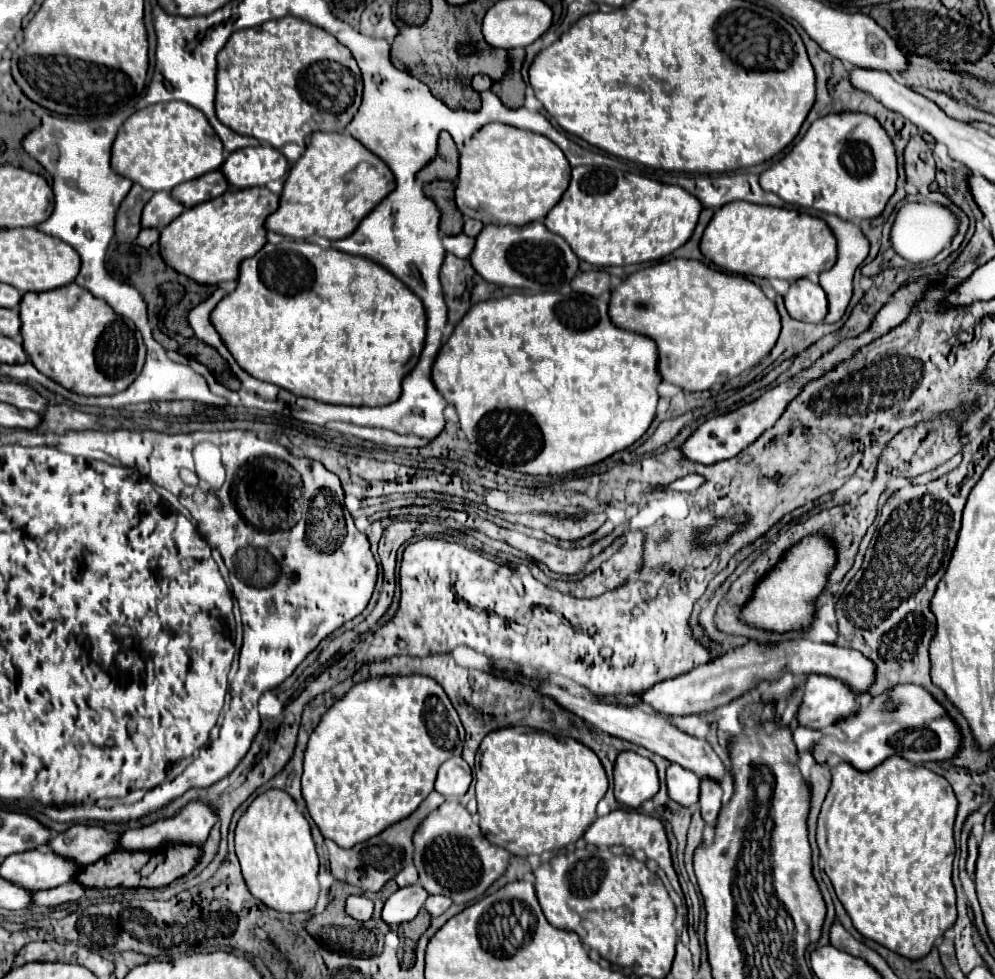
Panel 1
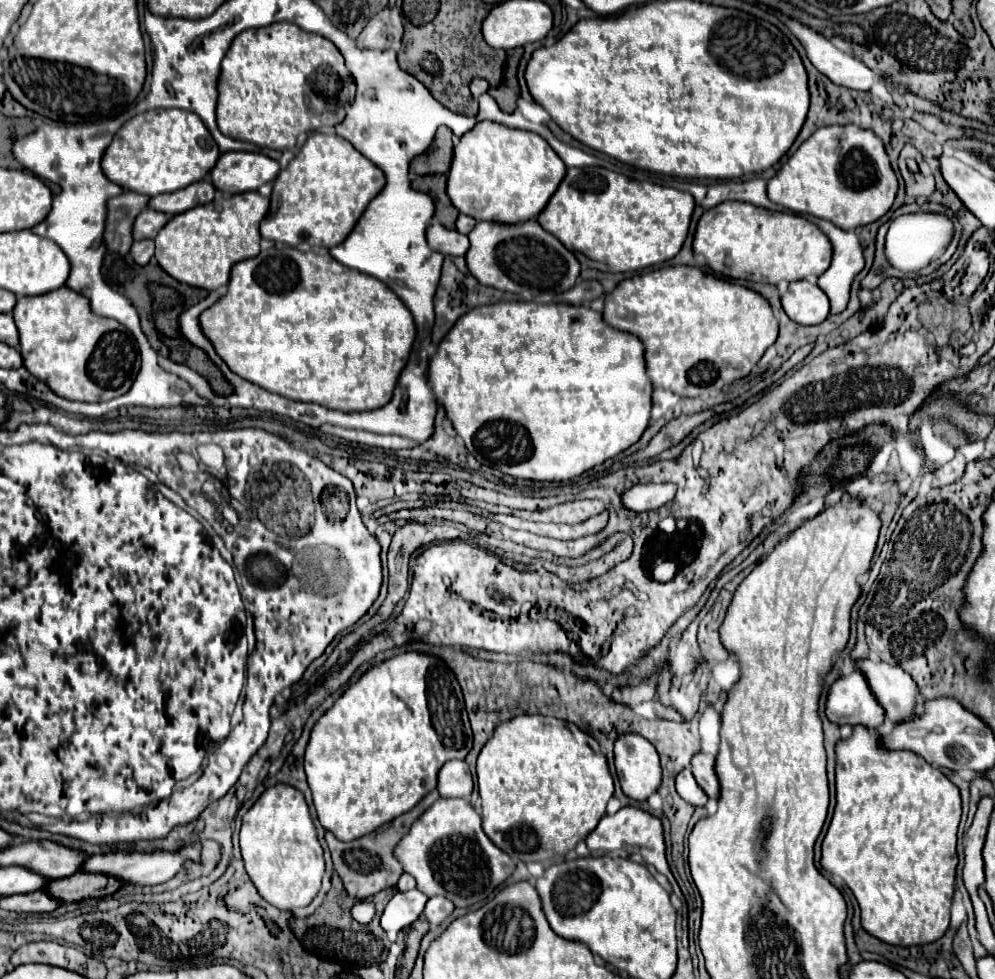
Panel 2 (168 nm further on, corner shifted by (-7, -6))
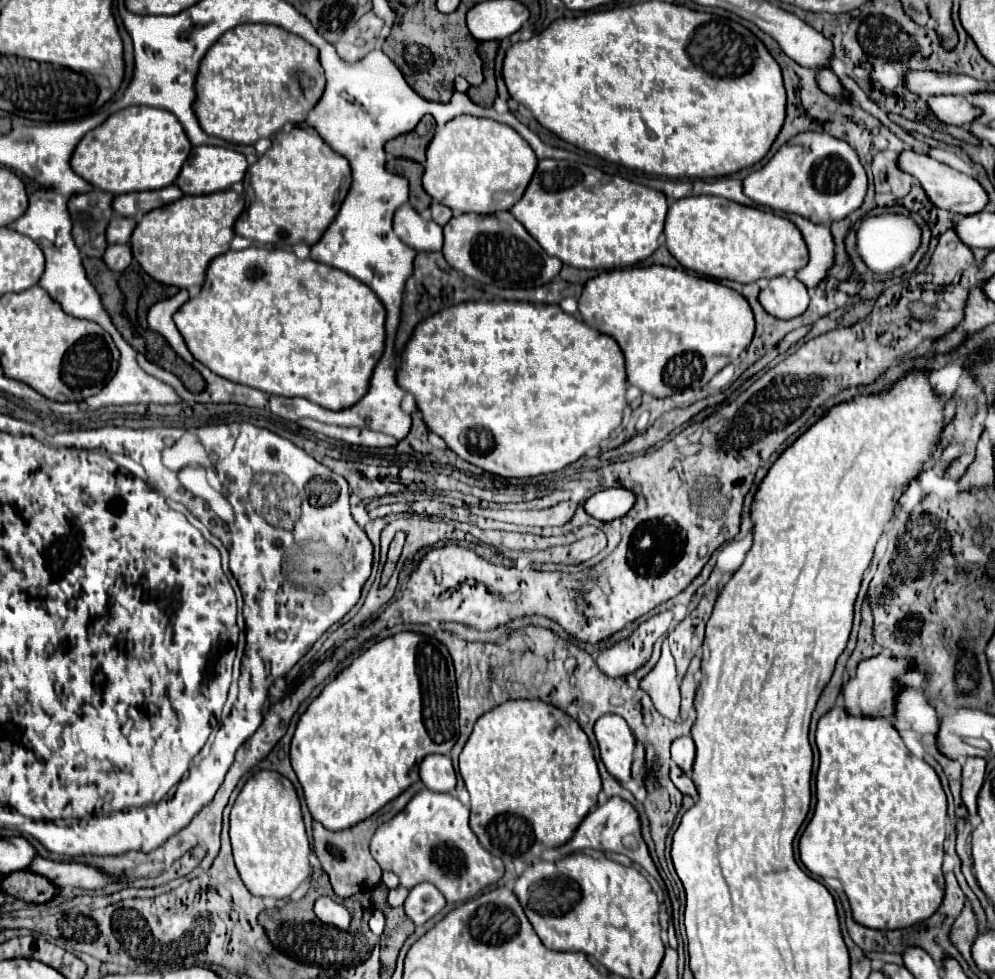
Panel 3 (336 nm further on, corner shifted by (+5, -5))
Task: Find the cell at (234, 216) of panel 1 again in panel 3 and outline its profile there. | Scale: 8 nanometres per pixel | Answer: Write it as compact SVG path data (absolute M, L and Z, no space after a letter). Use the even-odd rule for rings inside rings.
M227 189L209 195L183 195L183 199L159 207L159 211L149 211L137 221L135 231L131 233L129 245L133 257L143 271L159 283L181 289L203 285L211 259L229 251L229 241L235 235L233 225L241 215L243 205L243 195Z

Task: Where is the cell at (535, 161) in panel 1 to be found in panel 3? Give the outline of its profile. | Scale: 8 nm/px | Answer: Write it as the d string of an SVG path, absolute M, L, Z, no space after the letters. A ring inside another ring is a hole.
M461 115L437 129L427 145L423 189L457 213L487 215L511 209L525 193L535 167L535 153L515 129L493 119Z

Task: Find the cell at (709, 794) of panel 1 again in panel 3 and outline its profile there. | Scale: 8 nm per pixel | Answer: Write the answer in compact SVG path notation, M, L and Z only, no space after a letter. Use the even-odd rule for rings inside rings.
M689 735L687 737L677 737L671 743L671 759L683 771L691 771L691 765L693 765L693 759L695 759L695 743Z

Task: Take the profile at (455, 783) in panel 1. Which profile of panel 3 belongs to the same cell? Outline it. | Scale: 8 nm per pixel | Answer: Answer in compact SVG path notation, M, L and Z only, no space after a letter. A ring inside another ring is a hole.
M439 753L427 755L421 761L419 777L427 789L437 791L437 793L451 793L455 789L455 783L457 783L455 769L451 765L451 757L439 755Z

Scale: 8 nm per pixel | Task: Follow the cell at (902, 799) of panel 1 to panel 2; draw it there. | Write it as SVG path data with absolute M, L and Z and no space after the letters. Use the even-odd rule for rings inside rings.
M853 728L853 736L847 740L841 740L835 748L837 752L837 806L827 830L827 836L823 840L823 856L821 866L829 870L831 874L837 874L845 880L845 884L855 894L859 908L861 908L861 926L871 936L887 942L887 944L931 944L933 940L939 940L949 928L949 916L951 916L951 904L953 904L953 892L955 892L955 868L959 863L957 850L959 820L961 820L961 796L959 788L937 768L931 768L923 758L911 752L883 752L879 748L879 736L877 732L871 732L867 728Z

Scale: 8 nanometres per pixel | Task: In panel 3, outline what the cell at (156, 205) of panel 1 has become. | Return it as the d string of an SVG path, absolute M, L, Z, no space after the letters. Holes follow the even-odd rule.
M113 215L107 227L107 243L129 243L129 237L135 229L135 219Z

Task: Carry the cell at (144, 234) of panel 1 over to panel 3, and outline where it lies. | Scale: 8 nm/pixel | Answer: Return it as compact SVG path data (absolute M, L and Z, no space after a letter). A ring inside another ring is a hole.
M109 245L105 255L103 255L103 261L107 265L107 269L111 271L125 271L131 263L131 247L129 245Z

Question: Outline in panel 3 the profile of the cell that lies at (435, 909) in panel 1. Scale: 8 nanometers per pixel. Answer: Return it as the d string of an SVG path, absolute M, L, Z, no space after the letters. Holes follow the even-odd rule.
M419 883L409 891L409 897L403 903L403 909L407 917L415 925L423 925L433 915L437 915L445 907L445 897L439 889L435 889L431 883Z

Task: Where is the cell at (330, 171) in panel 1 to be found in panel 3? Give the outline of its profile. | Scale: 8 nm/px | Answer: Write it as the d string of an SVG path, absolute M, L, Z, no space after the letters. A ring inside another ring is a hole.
M293 127L289 133L279 131L273 137L273 145L259 155L257 163L249 167L249 187L253 191L253 199L245 207L245 211L239 215L233 231L239 237L245 237L249 241L261 241L261 243L275 243L275 247L291 251L295 243L313 245L321 239L329 223L335 219L347 191L351 185L351 169L345 157L337 155L323 139L309 129Z

